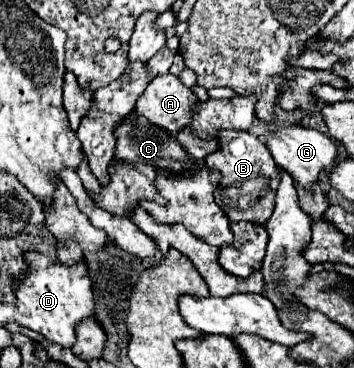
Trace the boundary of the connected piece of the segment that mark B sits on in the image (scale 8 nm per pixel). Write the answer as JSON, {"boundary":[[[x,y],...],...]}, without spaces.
{"boundary":[[[219,130],[217,132],[219,150],[205,158],[211,170],[221,172],[221,182],[215,188],[217,206],[229,216],[231,222],[259,222],[265,224],[275,208],[275,190],[281,178],[281,170],[273,162],[269,150],[261,138],[243,130]]]}

